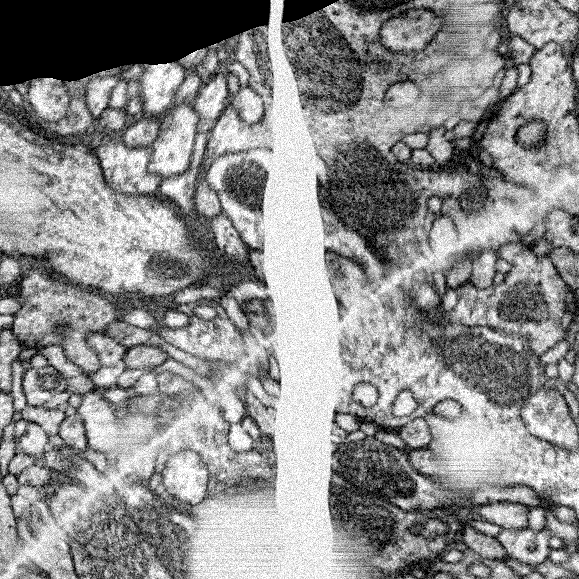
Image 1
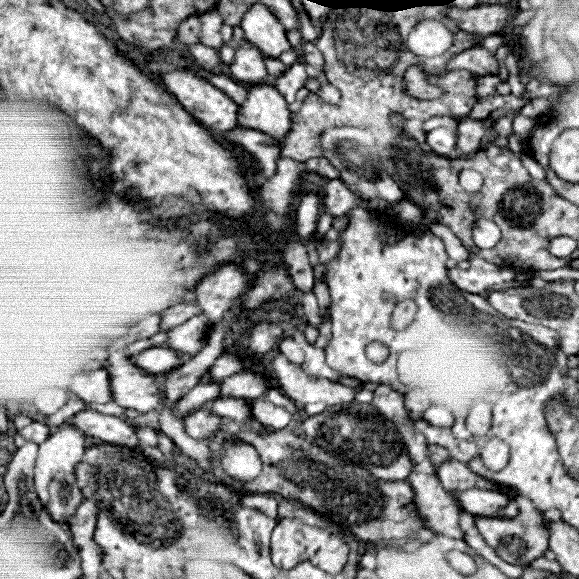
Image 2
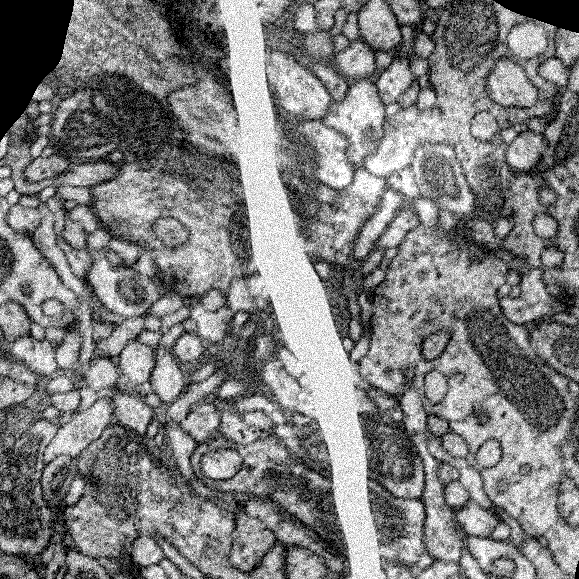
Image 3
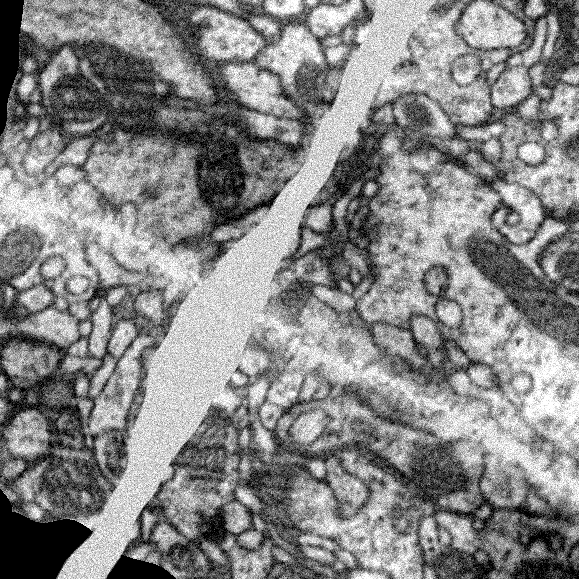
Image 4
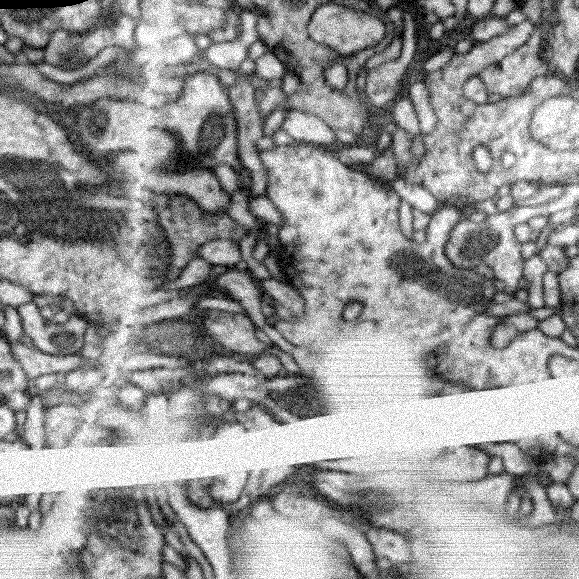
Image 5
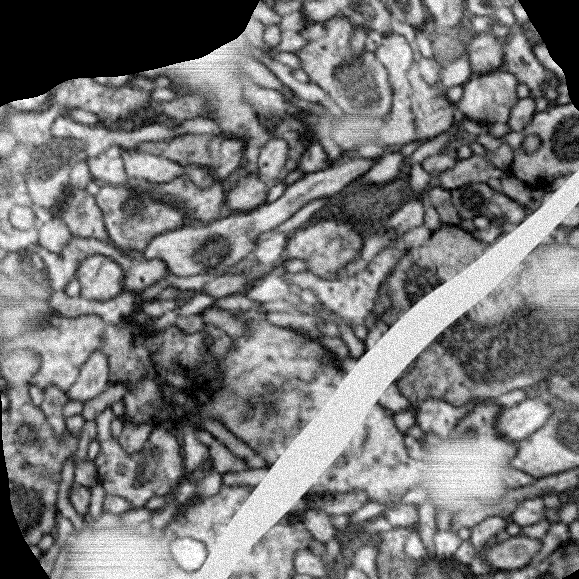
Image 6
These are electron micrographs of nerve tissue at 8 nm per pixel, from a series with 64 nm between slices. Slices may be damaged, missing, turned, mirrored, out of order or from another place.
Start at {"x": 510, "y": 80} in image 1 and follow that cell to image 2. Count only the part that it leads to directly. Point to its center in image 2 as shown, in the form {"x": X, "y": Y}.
{"x": 536, "y": 109}

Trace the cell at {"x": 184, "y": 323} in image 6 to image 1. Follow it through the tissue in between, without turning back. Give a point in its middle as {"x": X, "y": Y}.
{"x": 416, "y": 433}

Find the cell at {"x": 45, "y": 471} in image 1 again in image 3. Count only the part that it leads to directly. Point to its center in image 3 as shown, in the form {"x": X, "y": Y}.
{"x": 68, "y": 403}

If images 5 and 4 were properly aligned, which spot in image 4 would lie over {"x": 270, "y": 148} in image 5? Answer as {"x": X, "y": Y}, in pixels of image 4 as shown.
{"x": 382, "y": 125}

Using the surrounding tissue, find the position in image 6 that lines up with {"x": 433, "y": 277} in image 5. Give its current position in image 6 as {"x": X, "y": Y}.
{"x": 177, "y": 410}

